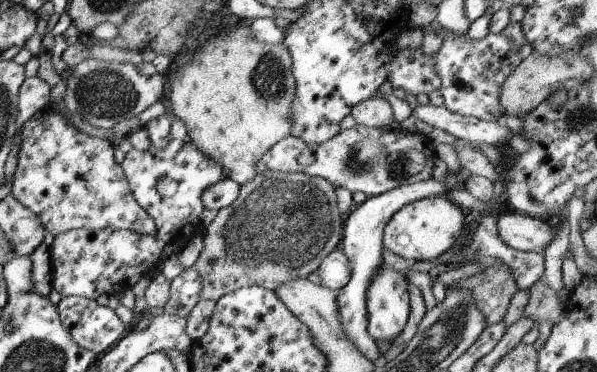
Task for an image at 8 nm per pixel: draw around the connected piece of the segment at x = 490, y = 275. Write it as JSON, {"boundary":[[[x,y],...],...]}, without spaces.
{"boundary":[[[503,263],[486,268],[480,274],[454,283],[448,288],[468,290],[475,297],[478,311],[488,324],[502,320],[510,298],[518,290],[512,272]]]}

